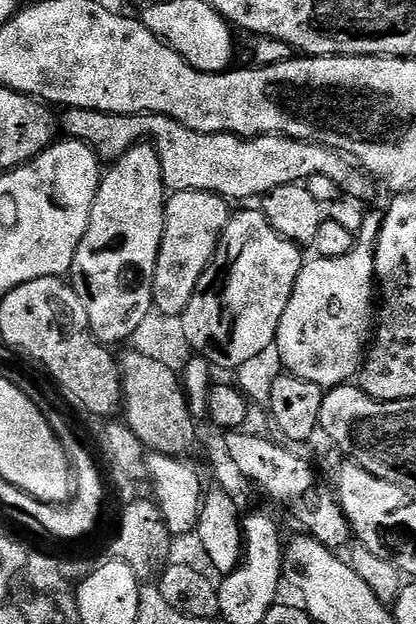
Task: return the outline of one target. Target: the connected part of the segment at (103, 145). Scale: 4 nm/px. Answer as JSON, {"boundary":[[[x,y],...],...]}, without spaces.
{"boundary":[[[65,109],[62,114],[62,130],[64,130],[69,139],[77,142],[86,142],[95,150],[97,156],[105,163],[111,164],[117,162],[120,157],[132,146],[141,145],[145,139],[150,140],[150,145],[158,152],[158,160],[162,164],[162,176],[164,177],[164,185],[169,191],[177,190],[201,190],[202,192],[210,192],[211,194],[219,194],[221,198],[235,200],[235,198],[256,198],[263,199],[265,194],[274,192],[274,188],[282,188],[282,184],[294,184],[299,182],[304,184],[308,178],[312,176],[326,176],[329,180],[334,180],[338,184],[340,190],[349,198],[359,198],[361,200],[369,200],[378,191],[377,183],[371,174],[366,173],[355,161],[349,160],[338,150],[332,150],[328,146],[323,146],[317,142],[307,142],[306,140],[298,140],[297,138],[287,138],[284,134],[263,134],[260,138],[239,138],[236,134],[207,134],[206,132],[194,132],[190,128],[186,128],[182,124],[178,124],[178,120],[174,120],[170,116],[162,116],[161,114],[107,114],[106,112],[98,112],[97,110],[73,110]]]}

